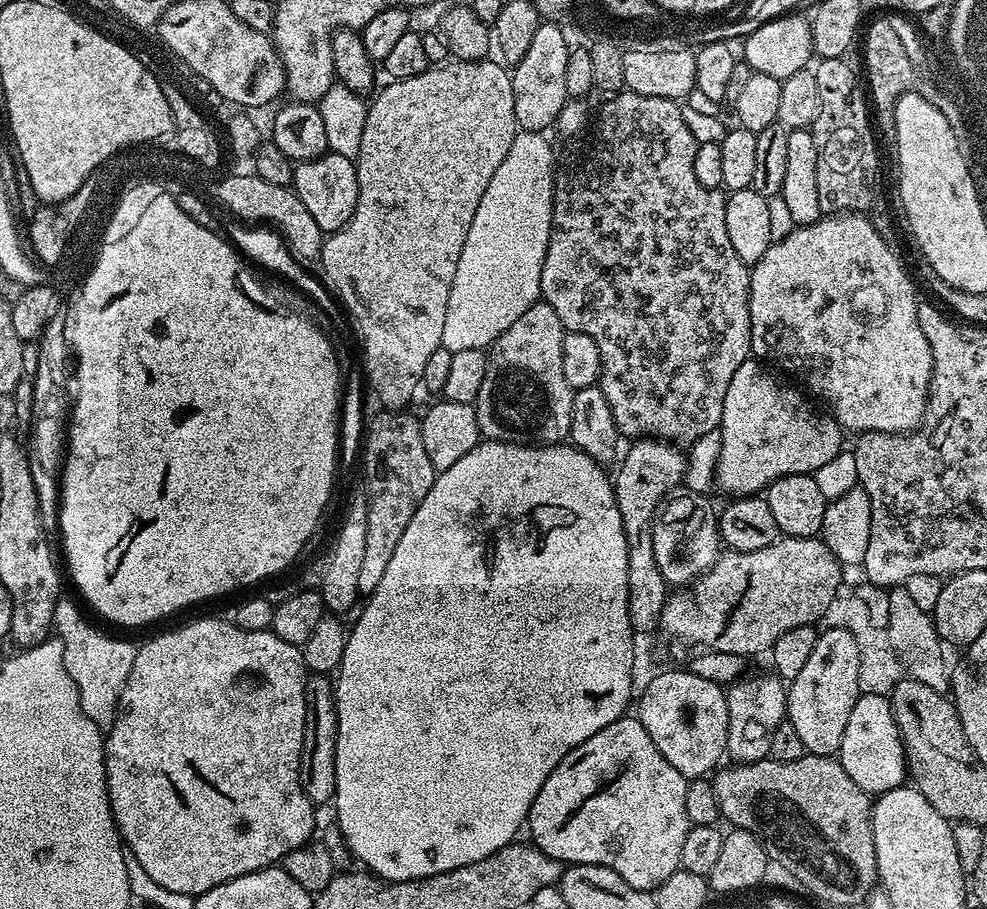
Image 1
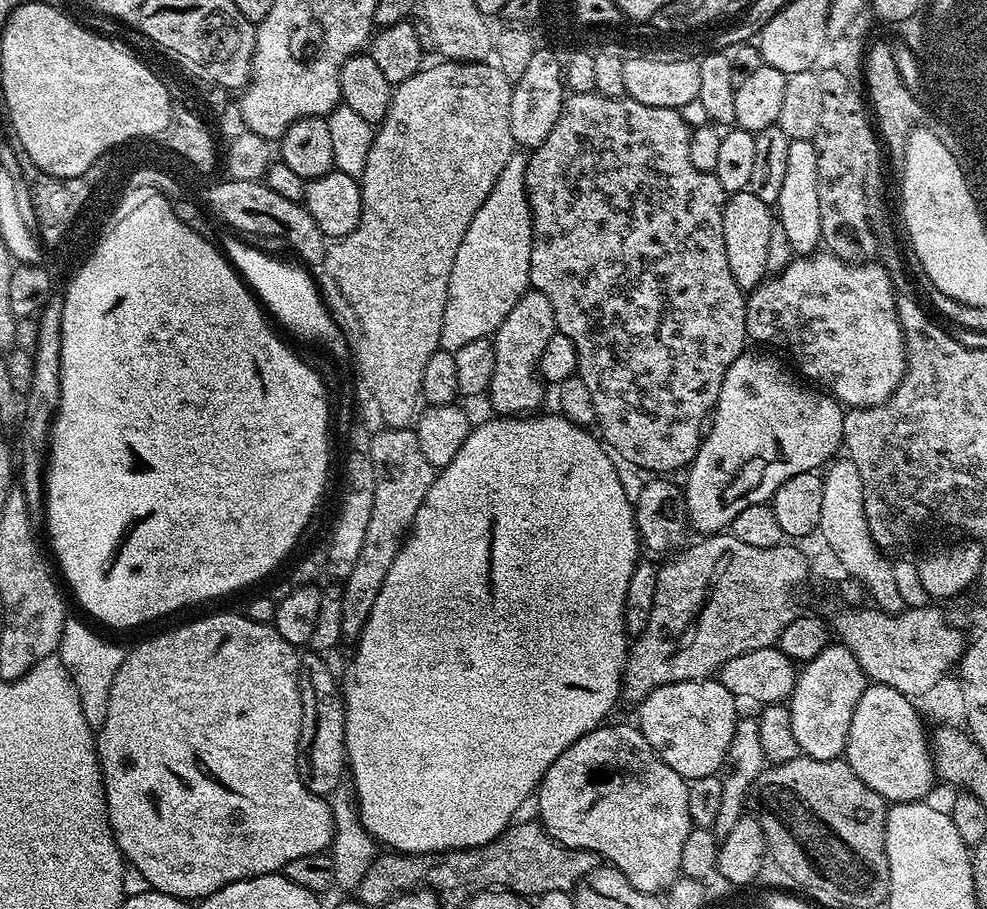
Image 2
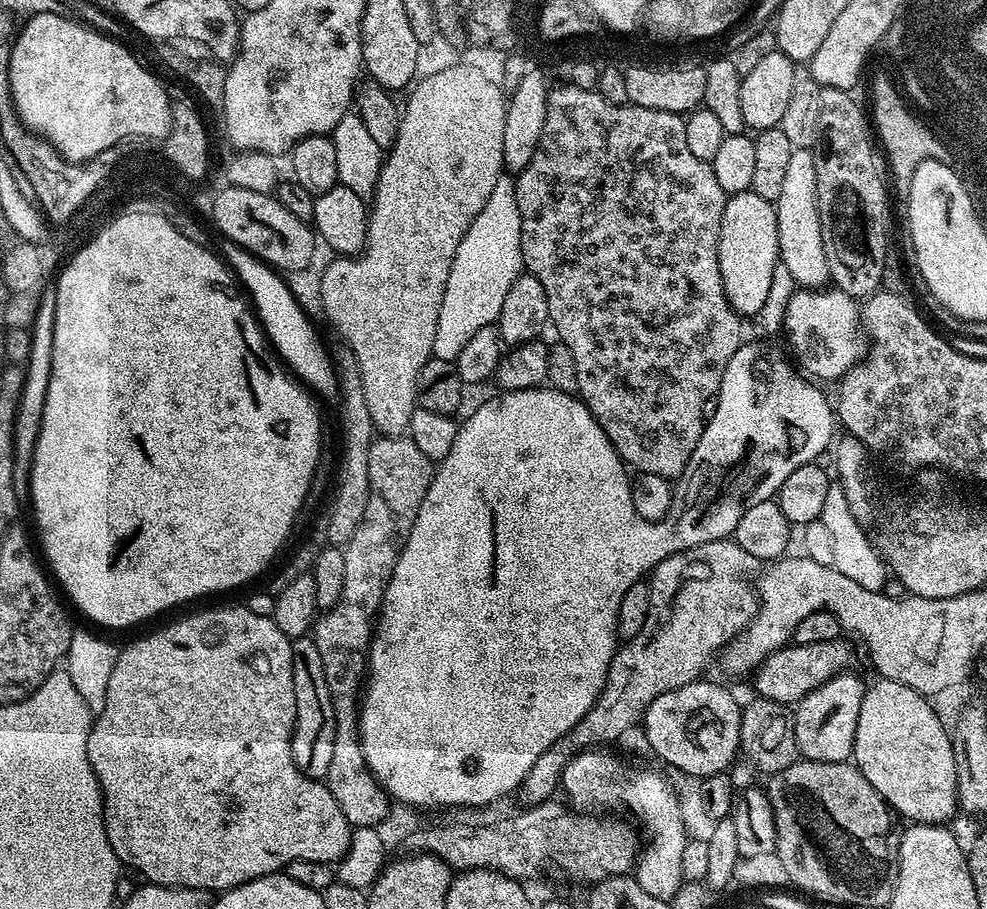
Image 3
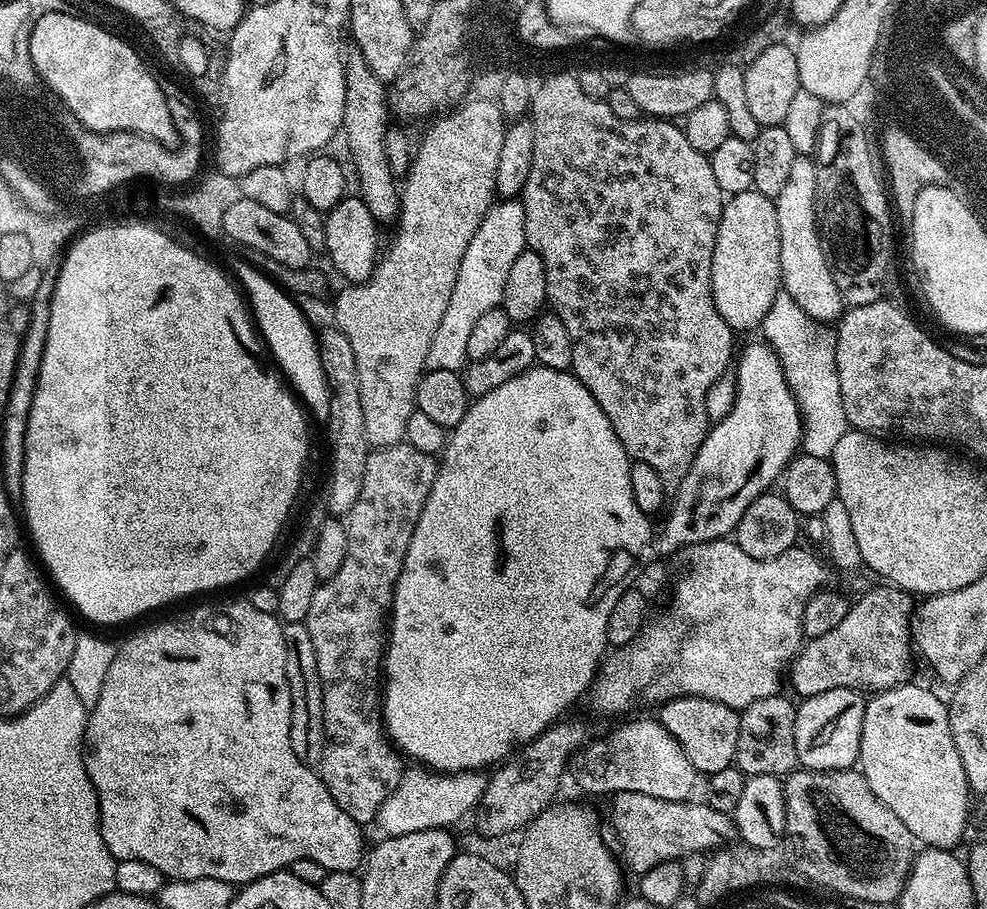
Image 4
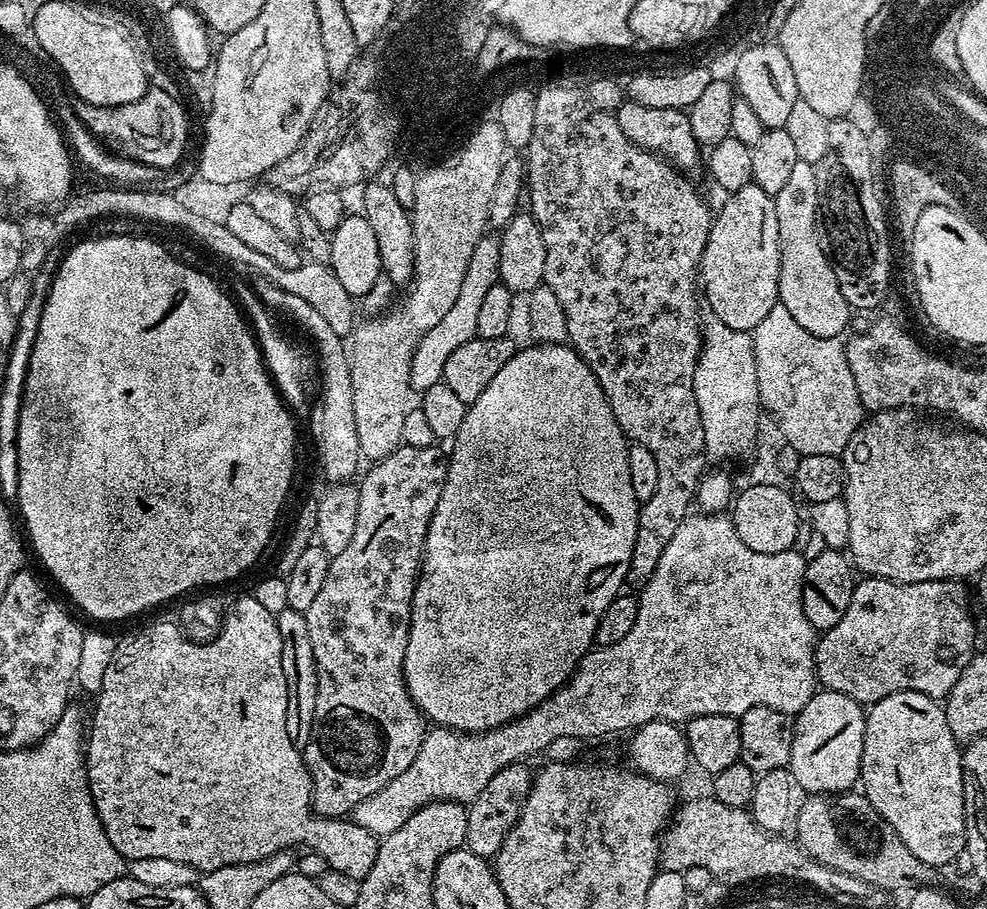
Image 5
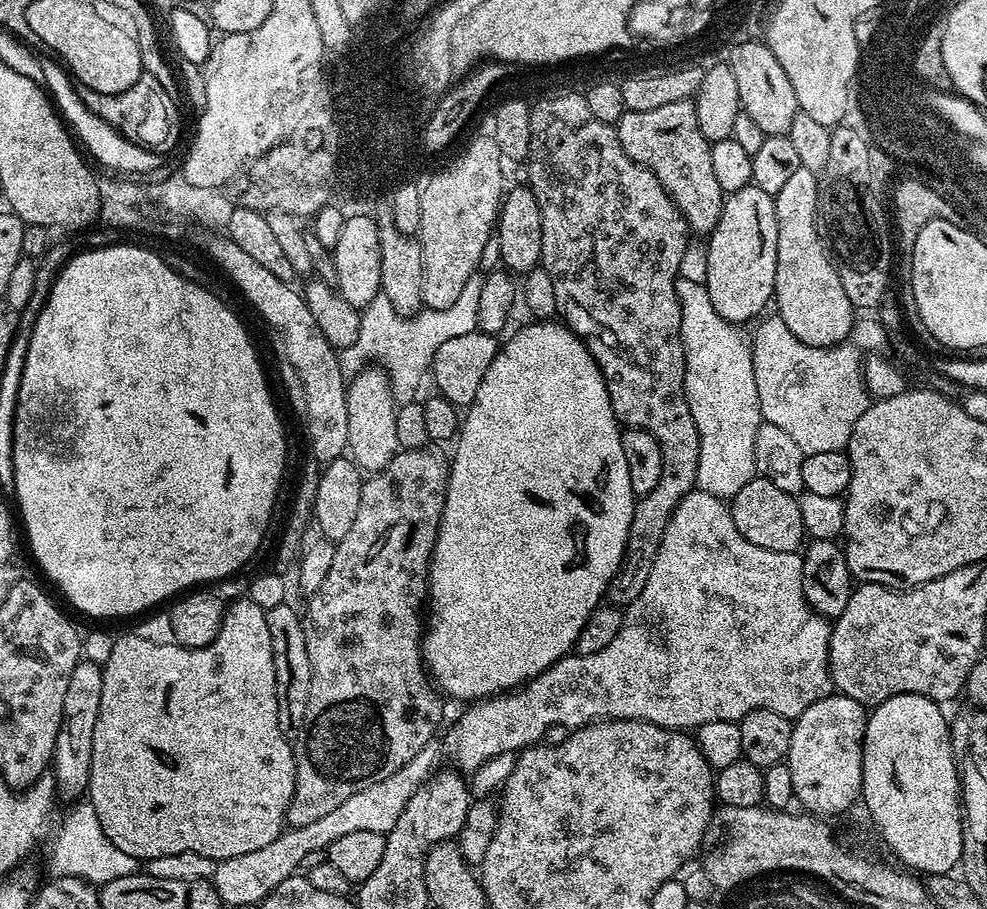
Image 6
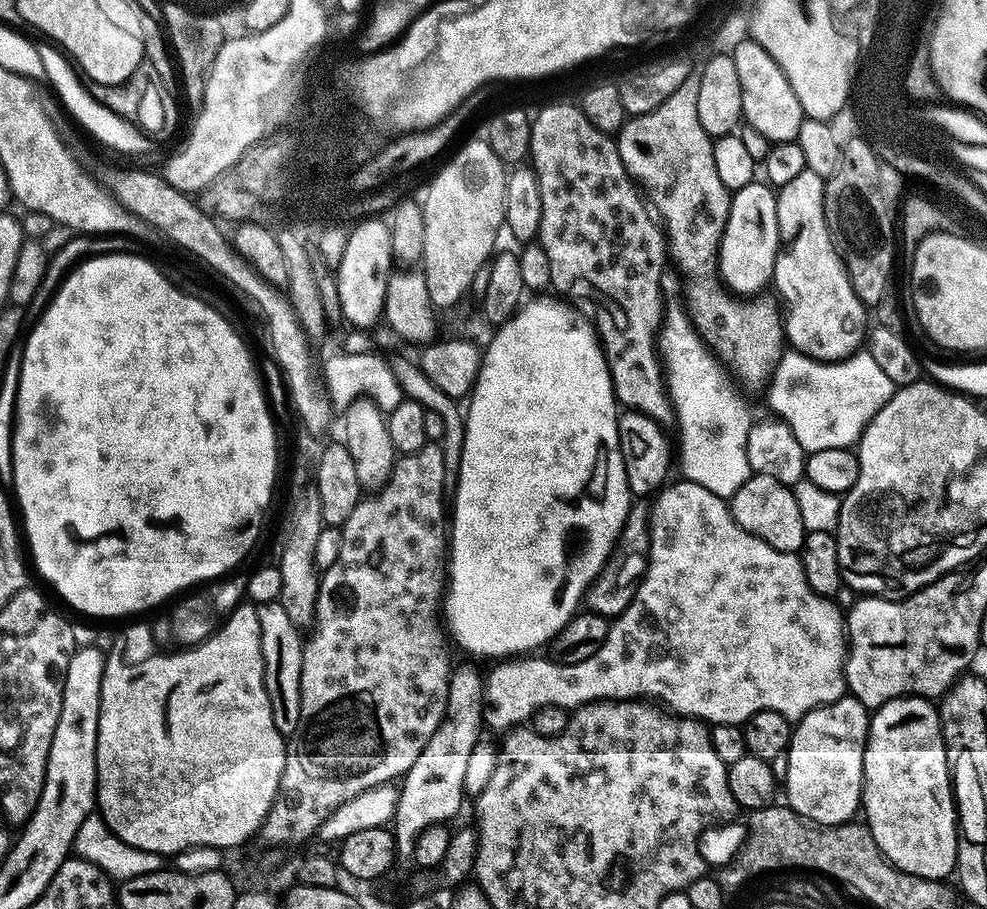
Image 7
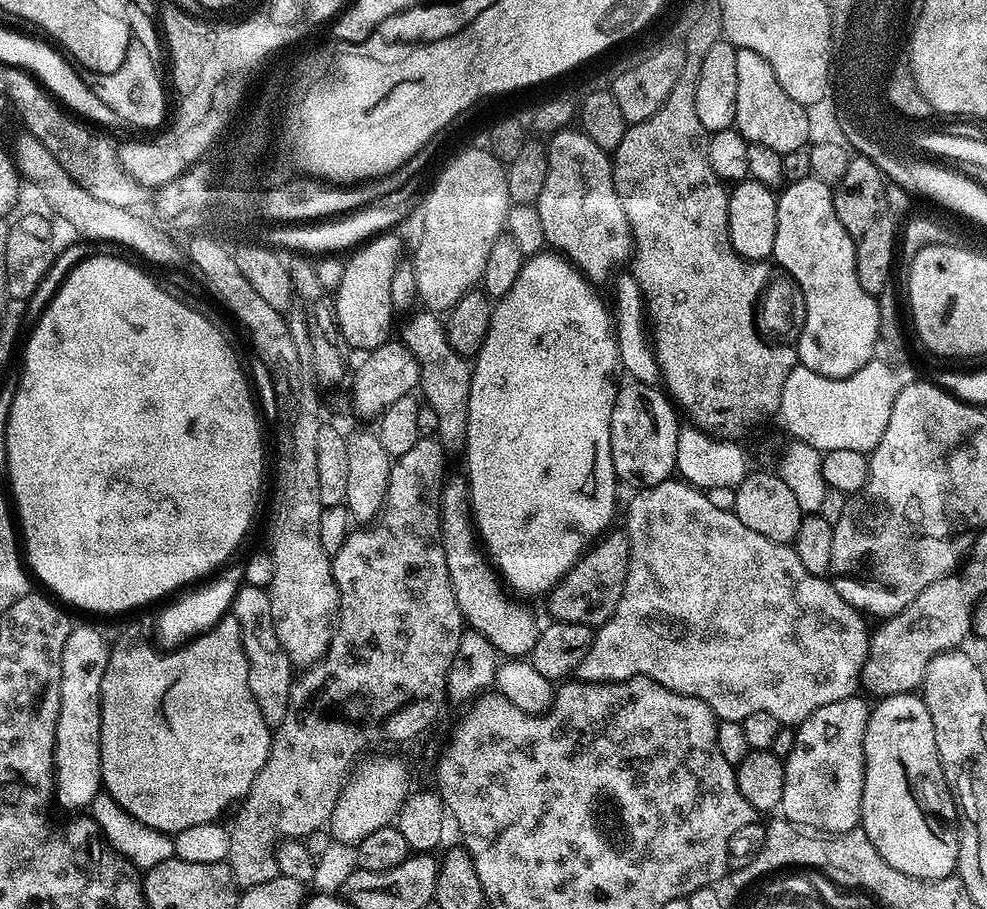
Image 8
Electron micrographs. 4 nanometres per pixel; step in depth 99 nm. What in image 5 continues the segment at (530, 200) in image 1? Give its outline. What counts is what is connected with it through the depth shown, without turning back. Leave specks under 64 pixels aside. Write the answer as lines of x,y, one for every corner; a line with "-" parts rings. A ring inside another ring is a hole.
485,234
470,256
469,266
465,270
465,277
462,278
457,302
450,310
440,314
440,321
430,329
432,340
428,340
428,344
424,344
424,352
420,352
420,356
412,355
410,386
413,393
422,394
430,386
441,383
444,379
446,358
450,358
450,354
454,354
454,350
458,350
458,346
477,339
476,327
478,326
482,298
489,292
490,286
494,286
498,282
499,275
500,241
495,235

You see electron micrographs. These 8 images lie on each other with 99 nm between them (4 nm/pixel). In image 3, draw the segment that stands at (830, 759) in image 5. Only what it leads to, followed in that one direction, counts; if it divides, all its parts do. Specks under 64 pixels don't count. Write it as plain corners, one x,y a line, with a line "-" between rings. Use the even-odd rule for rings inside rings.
851,671
841,672
818,686
795,705
796,747
806,760
818,762
845,762
852,756
852,747
858,726
858,710
862,710
865,681
852,676

